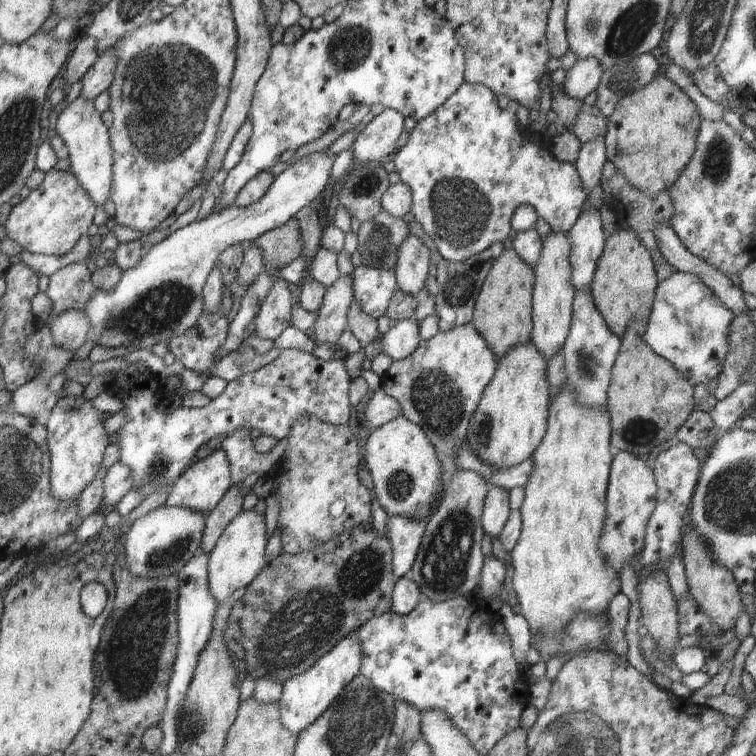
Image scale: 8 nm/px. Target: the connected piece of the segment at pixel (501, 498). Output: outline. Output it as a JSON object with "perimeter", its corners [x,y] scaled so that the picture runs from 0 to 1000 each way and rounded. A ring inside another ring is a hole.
{"perimeter":[[[647,642],[646,653],[638,671],[638,698],[648,712],[660,712],[676,677],[673,668],[673,649],[659,643]]]}

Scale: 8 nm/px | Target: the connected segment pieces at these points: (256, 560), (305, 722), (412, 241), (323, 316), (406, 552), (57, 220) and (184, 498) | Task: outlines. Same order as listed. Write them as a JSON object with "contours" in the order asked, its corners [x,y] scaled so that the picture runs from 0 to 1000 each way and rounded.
{"contours":[[[[337,673],[317,676],[294,704],[286,722],[275,737],[275,772],[286,799],[306,794],[306,786],[315,778],[328,775],[337,762],[353,747],[351,725],[354,718],[351,680]]],[[[471,839],[455,841],[405,889],[384,897],[374,902],[374,917],[368,927],[370,934],[370,952],[373,958],[396,972],[399,966],[407,963],[410,958],[437,937],[437,931],[444,926],[444,922],[452,915],[452,911],[471,893],[476,890],[479,881],[479,852]]],[[[542,306],[525,329],[522,365],[526,380],[542,392],[553,393],[561,385],[561,373],[569,354],[567,328]]],[[[452,365],[431,382],[427,401],[415,427],[417,455],[444,455],[459,435],[459,415],[468,398],[464,365]]],[[[517,683],[511,712],[519,722],[519,749],[524,766],[542,761],[563,698],[563,688]]],[[[71,222],[60,230],[50,249],[40,253],[36,262],[16,274],[7,306],[32,332],[49,337],[87,336],[101,325],[103,315],[115,310],[127,274],[97,229]]],[[[287,594],[272,603],[271,607],[266,607],[257,612],[254,618],[249,618],[241,626],[241,630],[231,635],[218,667],[224,669],[246,669],[259,675],[259,677],[267,677],[270,684],[274,684],[279,675],[286,672],[286,668],[294,661],[306,642],[304,614],[299,608],[296,597]]]]}

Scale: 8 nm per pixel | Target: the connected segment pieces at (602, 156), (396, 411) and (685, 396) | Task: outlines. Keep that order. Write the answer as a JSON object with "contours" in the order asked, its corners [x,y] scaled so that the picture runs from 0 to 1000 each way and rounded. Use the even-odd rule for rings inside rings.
{"contours":[[[[791,180],[780,188],[769,190],[765,212],[761,214],[767,238],[770,238],[770,249],[775,251],[776,258],[794,242],[796,222],[803,213],[799,181]]],[[[505,515],[495,517],[492,526],[484,534],[484,542],[478,542],[476,548],[478,554],[492,566],[500,566],[532,550],[532,540],[526,529],[513,524]]],[[[836,427],[821,447],[821,459],[808,489],[802,542],[808,561],[808,591],[812,598],[832,598],[843,604],[862,598],[881,582],[892,581],[918,540],[918,512],[884,476],[870,471],[844,443]]]]}

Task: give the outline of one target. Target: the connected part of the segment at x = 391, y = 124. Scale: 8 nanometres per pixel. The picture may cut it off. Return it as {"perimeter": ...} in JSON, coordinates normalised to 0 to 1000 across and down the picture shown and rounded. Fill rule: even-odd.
{"perimeter":[[[519,144],[496,153],[476,176],[466,192],[468,216],[503,216],[513,204],[524,198],[524,185],[534,172],[536,153]]]}

